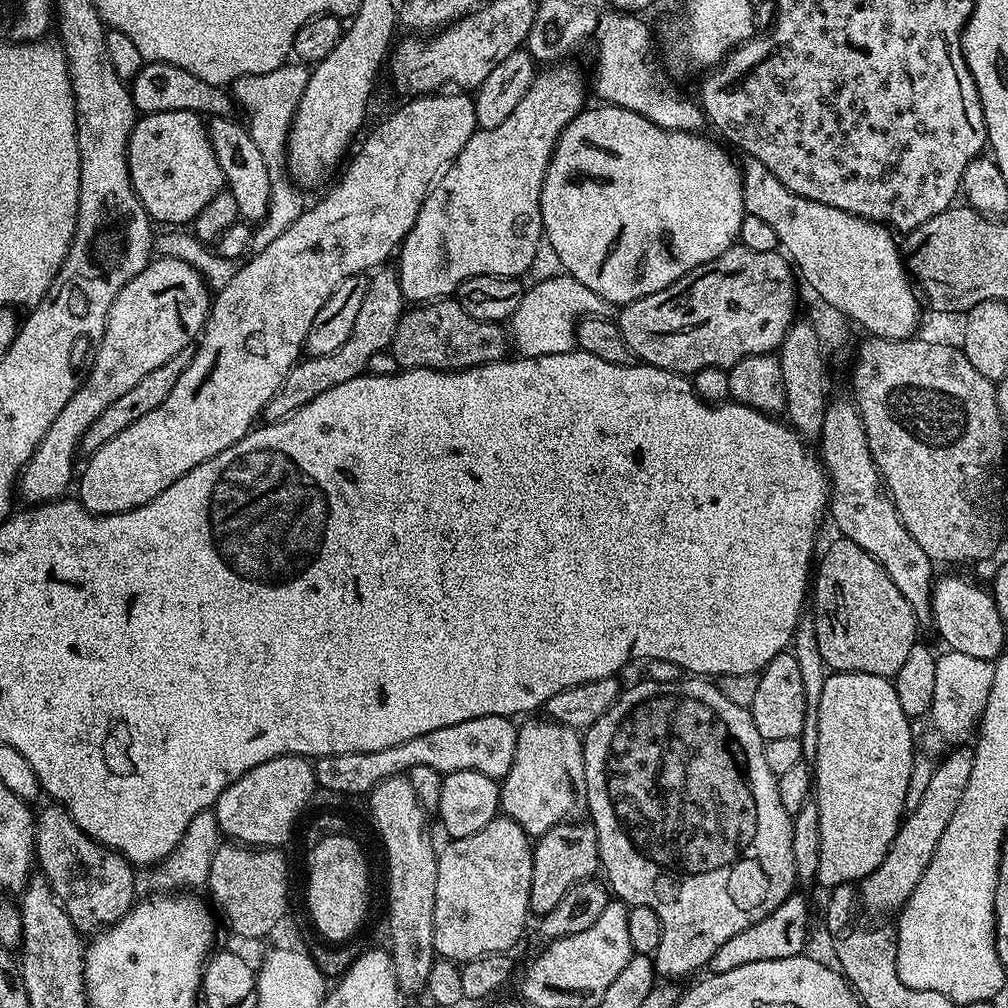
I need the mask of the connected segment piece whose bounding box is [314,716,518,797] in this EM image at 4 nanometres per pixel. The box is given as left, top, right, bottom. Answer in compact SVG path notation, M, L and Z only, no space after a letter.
M506 716L470 718L454 726L442 726L442 730L430 730L430 734L418 734L418 738L398 742L398 746L390 746L386 750L319 757L314 764L316 782L328 792L363 797L386 778L406 774L419 764L430 766L441 774L454 770L478 770L478 774L486 774L499 782L514 762L517 731L517 725Z

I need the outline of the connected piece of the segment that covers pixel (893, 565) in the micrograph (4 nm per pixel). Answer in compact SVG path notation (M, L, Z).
M833 399L829 403L826 418L822 422L822 430L818 437L819 444L818 450L822 455L824 467L828 469L830 481L830 520L832 516L837 530L840 531L837 533L843 539L862 546L862 550L866 550L866 554L873 556L884 567L886 574L890 574L890 582L894 582L894 586L898 586L898 590L902 590L902 598L906 598L906 602L910 602L917 621L931 621L932 585L934 583L932 568L934 569L934 562L926 554L926 550L922 550L922 546L918 546L918 542L914 542L910 530L906 530L906 526L894 506L892 497L888 495L888 489L885 488L874 458L870 454L870 446L860 411L856 409L855 403L851 399Z

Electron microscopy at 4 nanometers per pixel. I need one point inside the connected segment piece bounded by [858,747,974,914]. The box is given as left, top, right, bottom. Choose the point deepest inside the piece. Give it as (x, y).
(887, 888)

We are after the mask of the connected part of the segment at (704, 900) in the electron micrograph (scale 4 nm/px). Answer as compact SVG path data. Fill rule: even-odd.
M684 678L688 680L644 680L641 684L636 684L633 688L625 687L621 691L620 697L614 702L614 706L610 706L610 710L606 710L606 714L602 714L602 718L598 718L598 722L594 722L583 733L584 742L584 777L586 778L586 790L584 791L584 799L586 801L586 812L590 815L590 822L596 831L596 841L598 842L598 854L600 855L600 868L602 869L603 879L606 881L607 887L610 889L611 895L617 901L623 902L629 906L650 906L650 910L654 910L654 914L658 914L658 922L662 922L662 942L658 942L658 950L654 953L654 963L656 965L657 977L663 978L668 982L680 982L683 976L688 976L691 972L707 969L708 963L715 951L720 946L724 946L730 938L736 934L741 934L742 930L753 926L754 923L762 921L768 914L780 906L784 899L793 894L797 887L798 881L796 871L794 870L794 850L792 849L792 816L782 806L782 798L778 798L778 786L776 785L776 777L770 774L769 768L766 766L766 754L764 753L764 739L758 734L758 730L752 721L752 714L748 708L735 705L730 702L726 695L720 692L719 687L715 683L709 682L704 678Z

